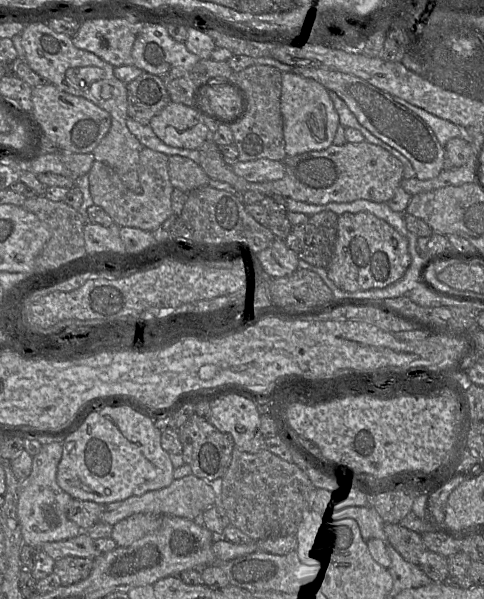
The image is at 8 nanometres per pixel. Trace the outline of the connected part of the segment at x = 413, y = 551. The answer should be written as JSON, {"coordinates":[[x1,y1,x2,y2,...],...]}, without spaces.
{"coordinates":[[384,523,383,530,391,545,408,562,418,564,420,555,426,550,421,534,400,524]]}

